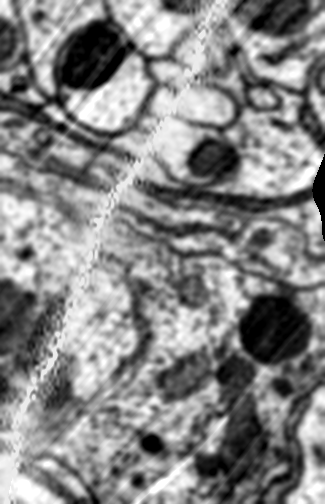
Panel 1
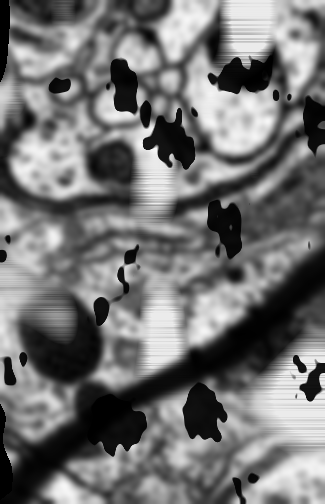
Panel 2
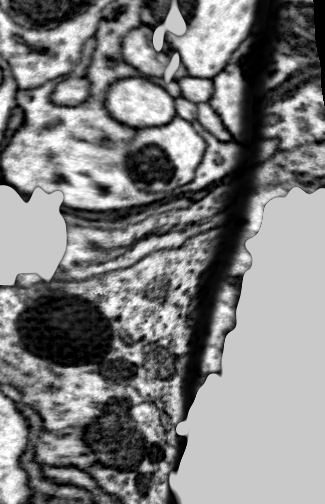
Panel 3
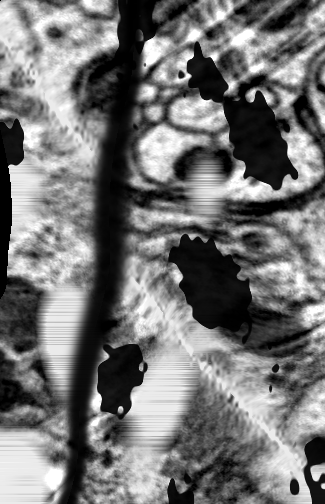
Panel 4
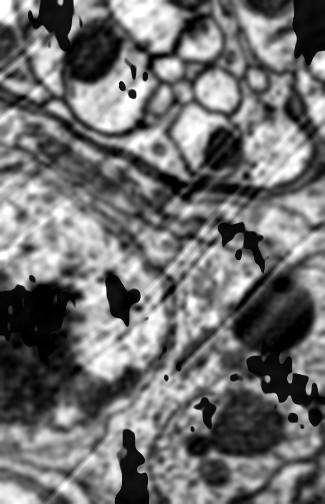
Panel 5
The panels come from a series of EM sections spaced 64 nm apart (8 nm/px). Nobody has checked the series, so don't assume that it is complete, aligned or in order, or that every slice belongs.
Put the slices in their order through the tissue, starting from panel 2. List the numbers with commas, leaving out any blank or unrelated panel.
2, 5, 3, 1, 4

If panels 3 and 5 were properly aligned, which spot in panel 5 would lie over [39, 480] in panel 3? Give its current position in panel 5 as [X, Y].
[313, 465]

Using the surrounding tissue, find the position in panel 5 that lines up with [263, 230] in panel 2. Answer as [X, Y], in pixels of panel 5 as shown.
[100, 191]

